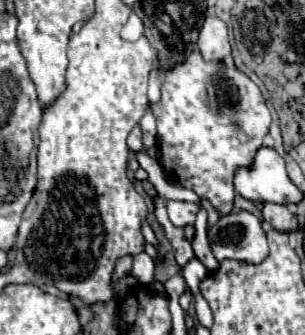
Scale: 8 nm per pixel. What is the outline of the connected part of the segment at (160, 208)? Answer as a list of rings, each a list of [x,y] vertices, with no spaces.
[[[154,198],[154,214],[156,214],[156,220],[164,232],[164,236],[170,240],[172,244],[172,250],[174,250],[174,256],[176,256],[176,264],[180,268],[184,268],[192,258],[194,258],[194,252],[192,252],[192,246],[184,234],[184,228],[178,228],[170,222],[168,214],[166,214],[166,204],[162,198]]]

